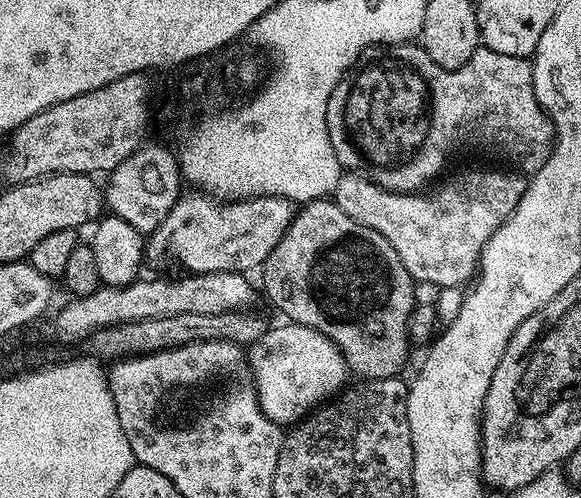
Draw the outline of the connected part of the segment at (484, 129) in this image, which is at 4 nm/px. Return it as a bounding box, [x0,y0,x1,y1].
[327,41,555,195]

